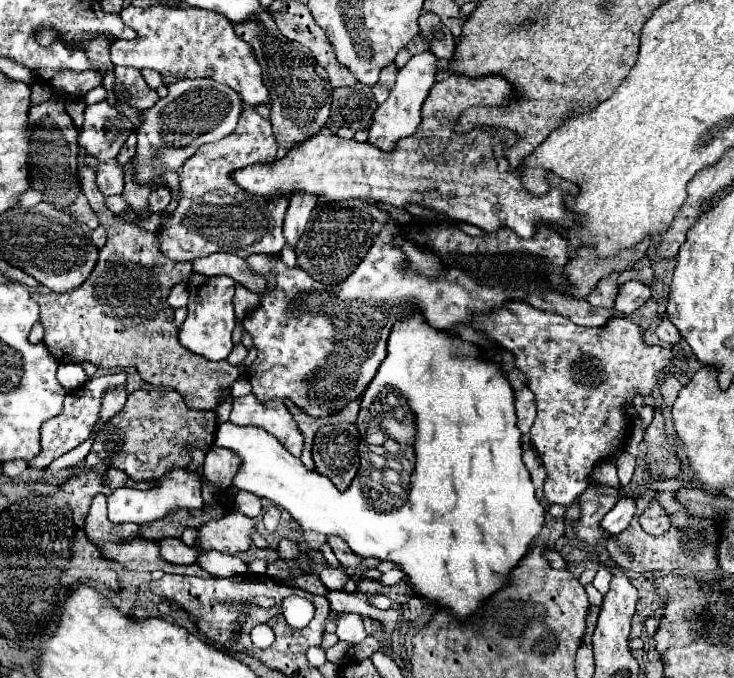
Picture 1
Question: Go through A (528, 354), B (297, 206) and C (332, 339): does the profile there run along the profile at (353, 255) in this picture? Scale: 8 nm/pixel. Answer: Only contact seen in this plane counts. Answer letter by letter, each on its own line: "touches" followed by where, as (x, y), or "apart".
A: apart
B: touches (306, 225)
C: touches (352, 271)

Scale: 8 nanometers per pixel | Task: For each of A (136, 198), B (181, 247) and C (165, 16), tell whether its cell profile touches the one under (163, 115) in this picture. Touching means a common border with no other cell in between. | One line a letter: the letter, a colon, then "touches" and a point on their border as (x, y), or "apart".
A: touches (138, 181)
B: touches (214, 141)
C: touches (212, 80)

